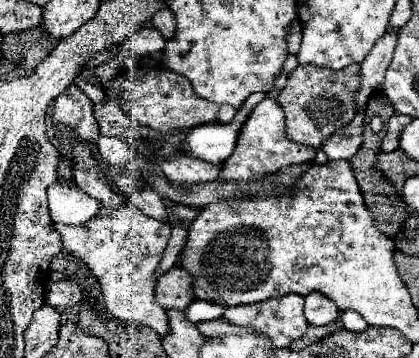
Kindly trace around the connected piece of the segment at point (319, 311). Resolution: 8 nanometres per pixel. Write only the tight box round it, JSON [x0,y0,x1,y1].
[304,291,337,325]

